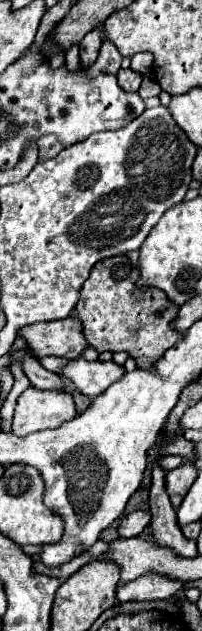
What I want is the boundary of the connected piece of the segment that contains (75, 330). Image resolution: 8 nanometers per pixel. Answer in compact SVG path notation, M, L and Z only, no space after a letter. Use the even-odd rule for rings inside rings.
M75 312L65 320L37 322L25 326L17 334L27 340L27 346L35 354L35 358L59 356L75 360L81 356L83 348L87 346L81 320L77 318Z

